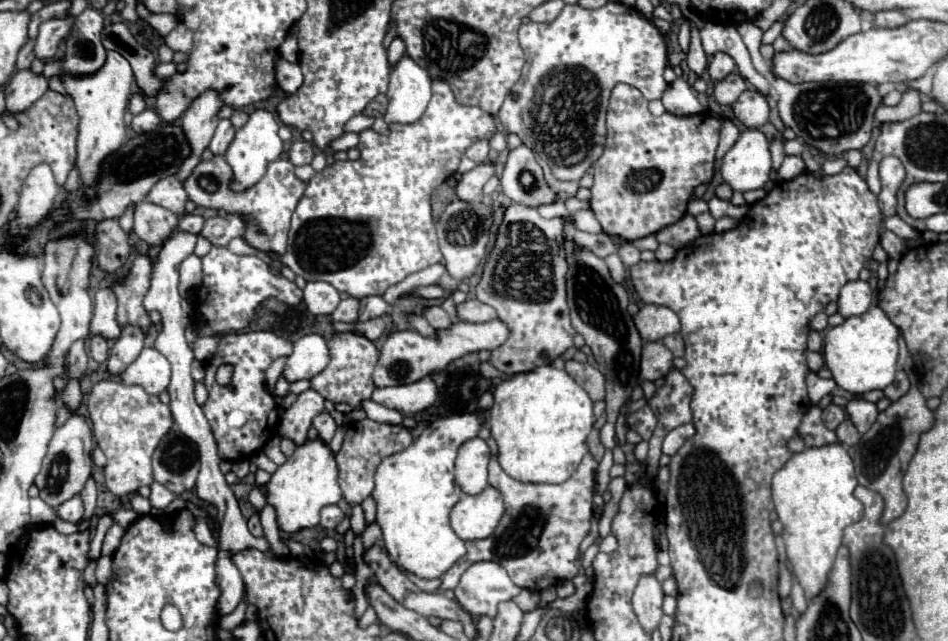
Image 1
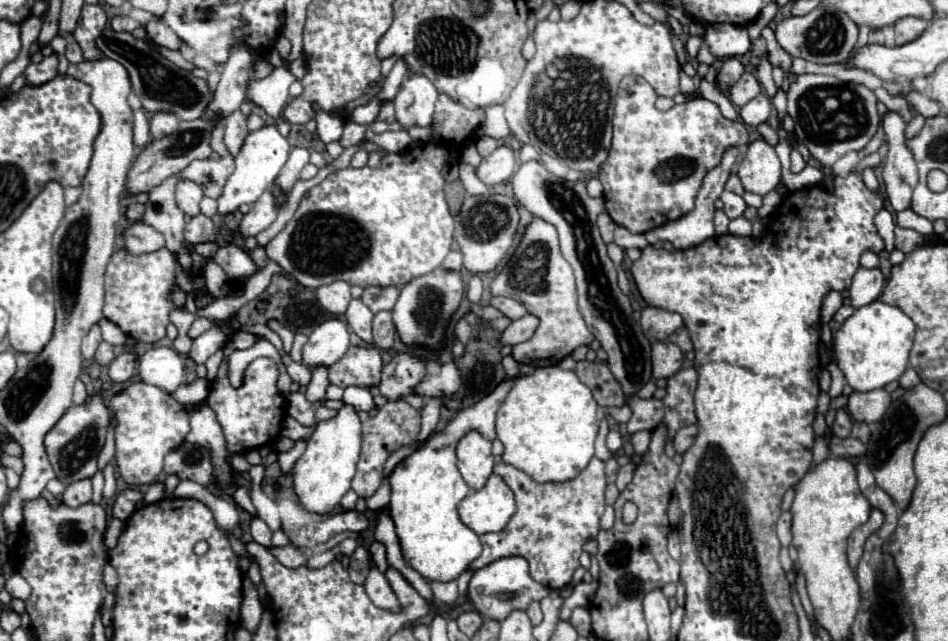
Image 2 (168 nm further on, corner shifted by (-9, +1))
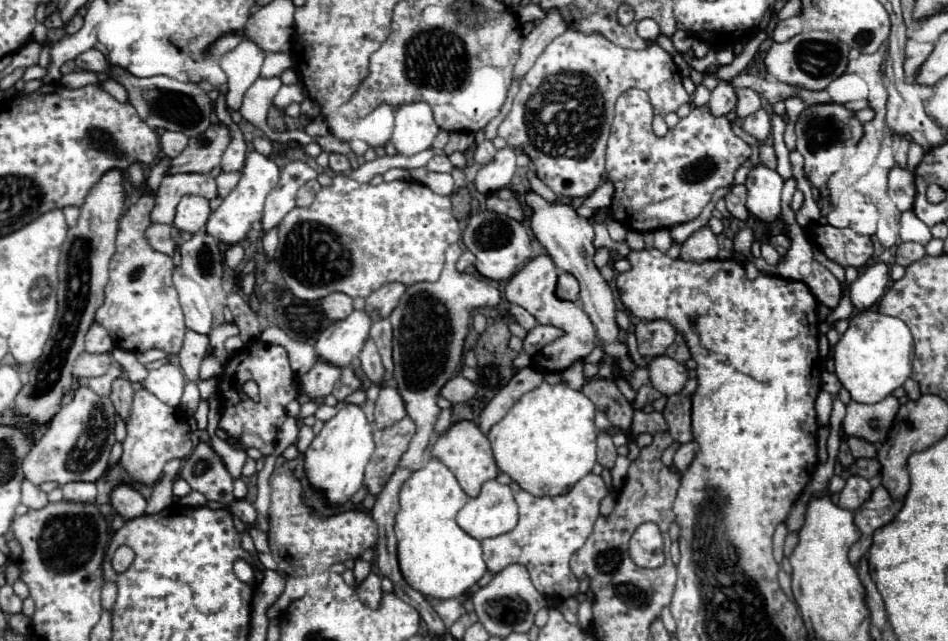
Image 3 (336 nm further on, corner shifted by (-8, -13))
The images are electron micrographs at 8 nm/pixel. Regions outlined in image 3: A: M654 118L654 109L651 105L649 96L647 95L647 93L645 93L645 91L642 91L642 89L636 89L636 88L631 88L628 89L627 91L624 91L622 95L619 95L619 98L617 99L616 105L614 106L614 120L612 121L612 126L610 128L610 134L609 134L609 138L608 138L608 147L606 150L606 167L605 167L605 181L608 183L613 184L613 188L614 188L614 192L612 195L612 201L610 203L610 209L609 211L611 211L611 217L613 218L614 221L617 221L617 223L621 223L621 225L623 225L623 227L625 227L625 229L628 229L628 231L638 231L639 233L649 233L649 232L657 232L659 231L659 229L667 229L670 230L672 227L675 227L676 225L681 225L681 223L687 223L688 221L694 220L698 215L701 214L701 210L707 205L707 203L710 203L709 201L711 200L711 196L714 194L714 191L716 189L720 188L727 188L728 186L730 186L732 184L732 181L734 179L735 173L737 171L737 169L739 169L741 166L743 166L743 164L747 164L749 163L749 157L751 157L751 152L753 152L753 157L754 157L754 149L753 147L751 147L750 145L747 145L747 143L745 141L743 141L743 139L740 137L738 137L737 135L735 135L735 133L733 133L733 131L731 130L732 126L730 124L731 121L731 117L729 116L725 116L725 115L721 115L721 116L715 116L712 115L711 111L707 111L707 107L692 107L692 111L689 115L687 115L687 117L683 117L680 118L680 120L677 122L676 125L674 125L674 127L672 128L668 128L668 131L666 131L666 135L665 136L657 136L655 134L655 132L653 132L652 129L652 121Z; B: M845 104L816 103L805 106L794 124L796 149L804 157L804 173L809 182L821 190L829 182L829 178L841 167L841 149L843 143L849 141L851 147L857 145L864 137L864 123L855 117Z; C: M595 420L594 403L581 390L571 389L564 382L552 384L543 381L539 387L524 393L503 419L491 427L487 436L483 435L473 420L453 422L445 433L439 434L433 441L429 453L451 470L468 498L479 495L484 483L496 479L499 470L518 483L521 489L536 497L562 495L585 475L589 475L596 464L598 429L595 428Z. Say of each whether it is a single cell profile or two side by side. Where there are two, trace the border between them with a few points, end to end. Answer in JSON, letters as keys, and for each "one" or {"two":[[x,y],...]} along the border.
{"A":"one","B":"one","C":{"two":[[487,436],[486,438],[498,470]]}}

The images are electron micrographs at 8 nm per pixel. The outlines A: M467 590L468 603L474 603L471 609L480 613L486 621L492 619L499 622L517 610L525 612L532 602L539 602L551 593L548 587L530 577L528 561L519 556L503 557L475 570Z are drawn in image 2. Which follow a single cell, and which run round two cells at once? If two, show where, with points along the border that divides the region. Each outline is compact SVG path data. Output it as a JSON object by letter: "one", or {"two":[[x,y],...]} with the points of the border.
{"A":"one"}

